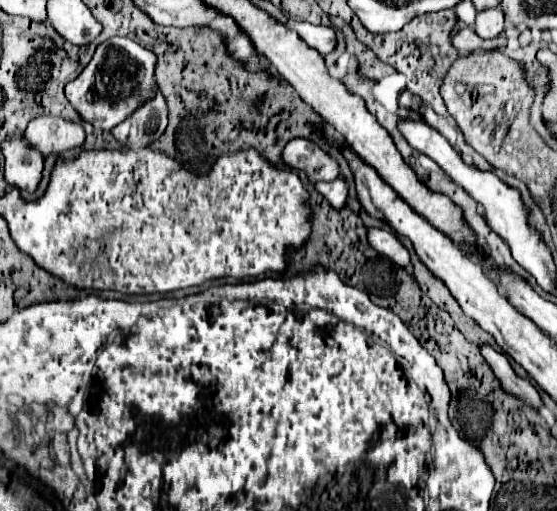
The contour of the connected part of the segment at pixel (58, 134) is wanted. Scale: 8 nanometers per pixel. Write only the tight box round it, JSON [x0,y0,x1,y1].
[25,117,85,157]

